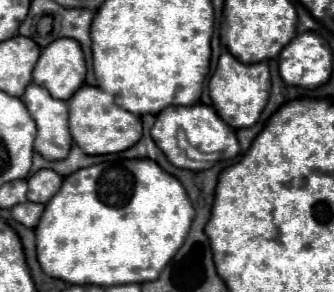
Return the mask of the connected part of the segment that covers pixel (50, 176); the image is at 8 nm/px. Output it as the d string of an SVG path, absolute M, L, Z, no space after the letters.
M38 170L28 178L28 200L46 204L62 184L62 176L54 170Z

